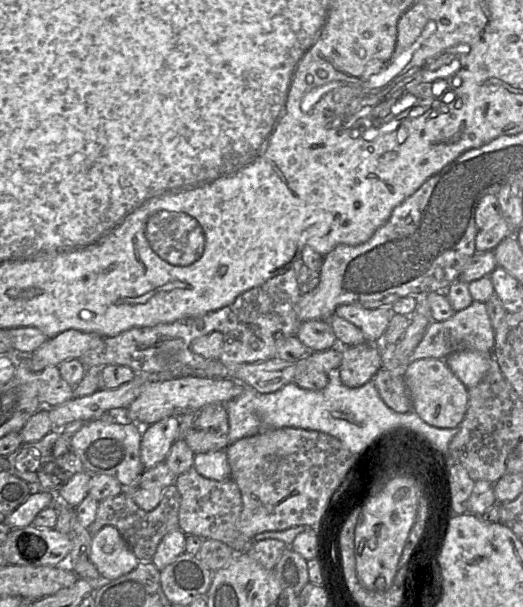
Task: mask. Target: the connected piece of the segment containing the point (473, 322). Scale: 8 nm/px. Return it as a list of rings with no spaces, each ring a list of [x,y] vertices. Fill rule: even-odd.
[[[473,300],[463,310],[455,312],[444,321],[431,321],[422,340],[409,356],[409,364],[418,359],[445,359],[453,352],[474,350],[482,353],[492,353],[495,342],[495,329],[491,324],[486,303]]]

